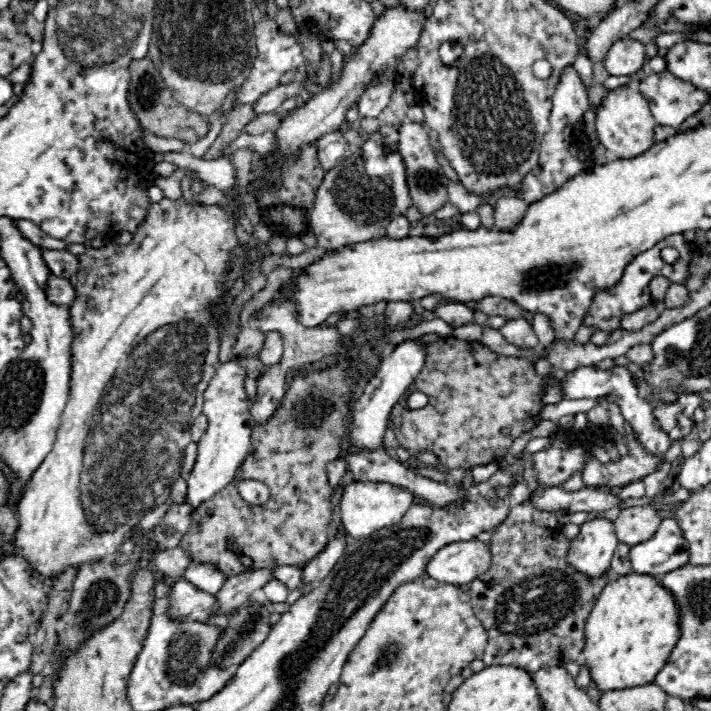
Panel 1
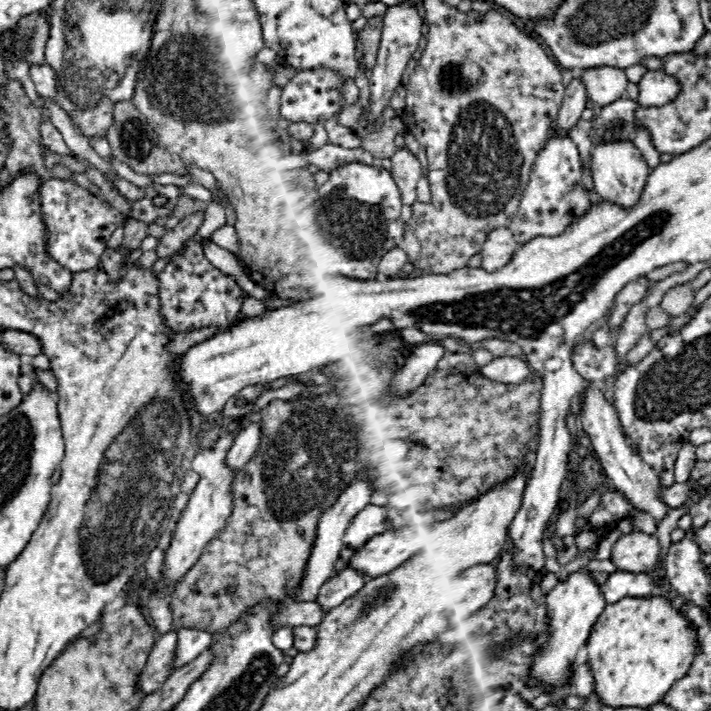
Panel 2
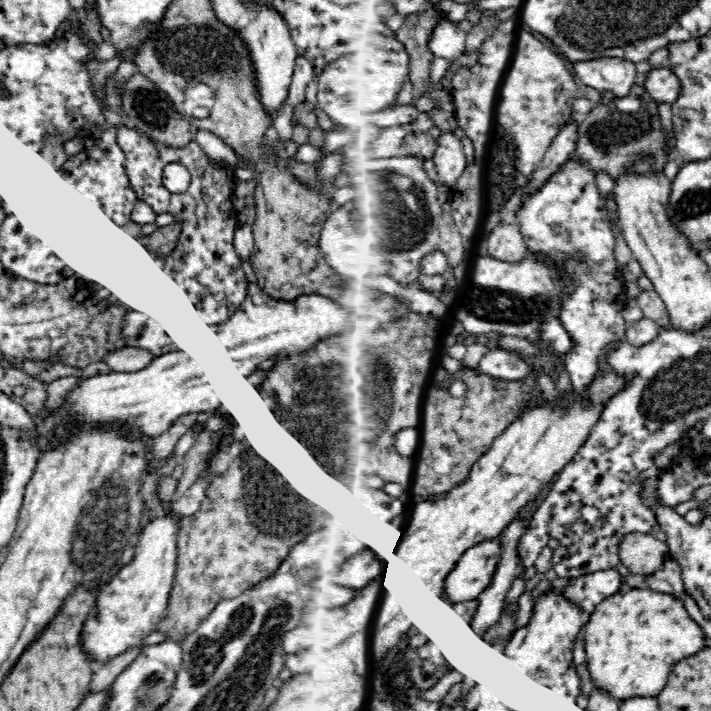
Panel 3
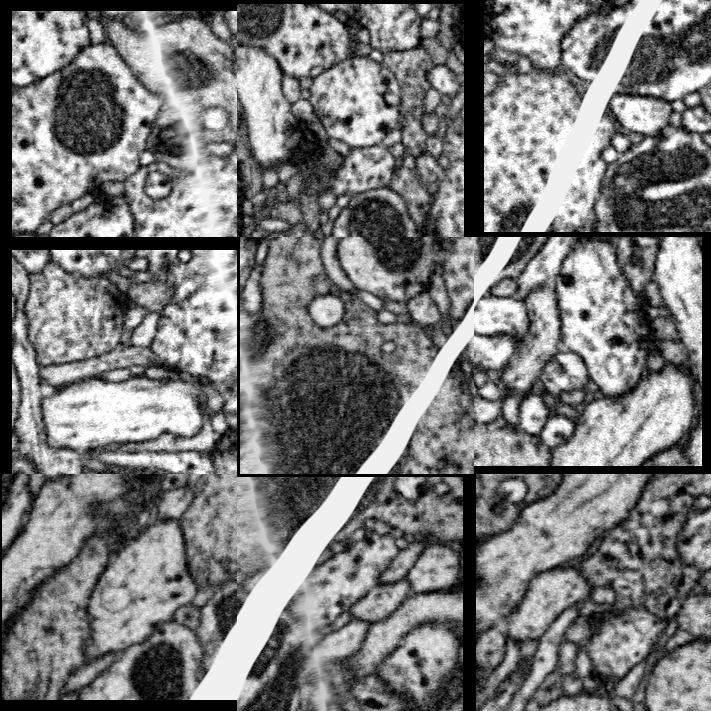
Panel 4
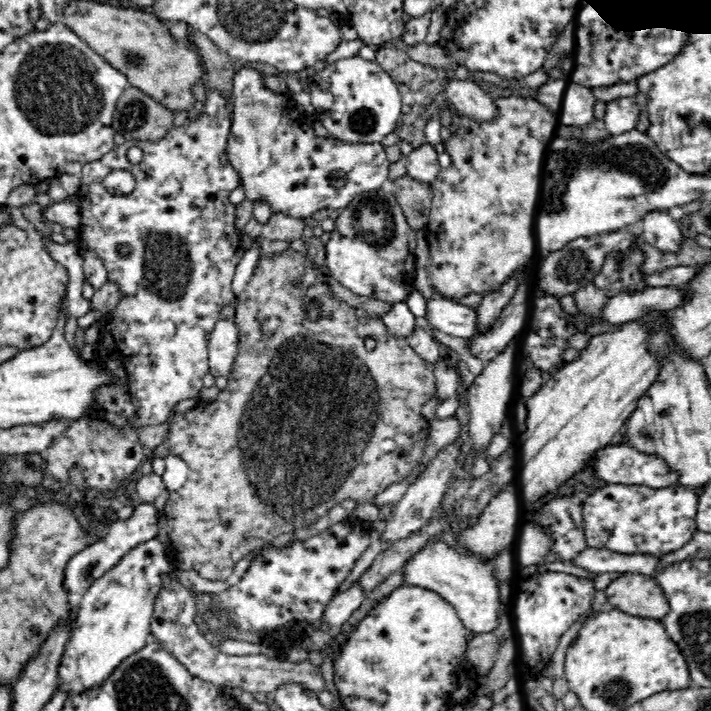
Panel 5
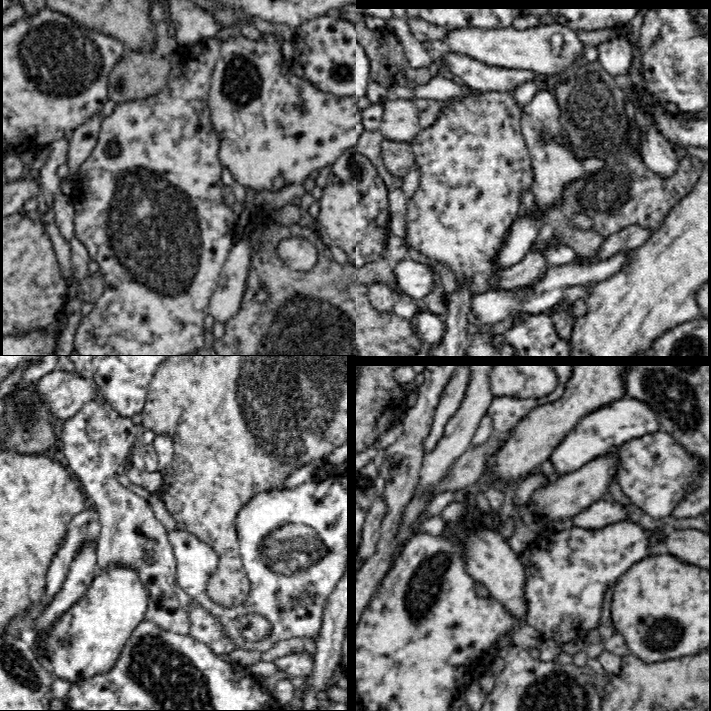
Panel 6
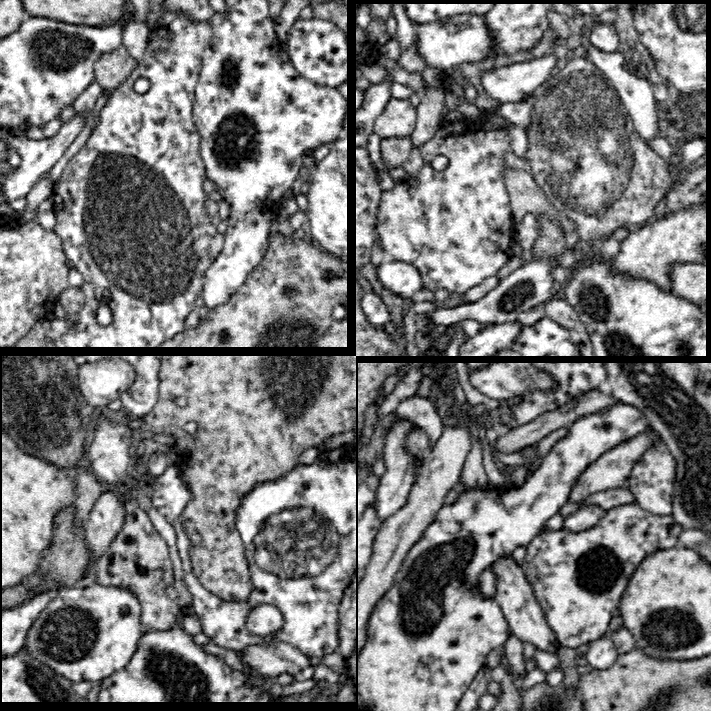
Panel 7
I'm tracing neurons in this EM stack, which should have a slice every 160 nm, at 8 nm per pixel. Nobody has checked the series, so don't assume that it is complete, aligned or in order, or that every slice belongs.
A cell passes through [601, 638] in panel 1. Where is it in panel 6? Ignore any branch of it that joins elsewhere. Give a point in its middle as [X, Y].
[668, 610]

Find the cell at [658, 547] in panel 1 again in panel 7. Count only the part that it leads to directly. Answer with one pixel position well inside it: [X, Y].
[579, 577]

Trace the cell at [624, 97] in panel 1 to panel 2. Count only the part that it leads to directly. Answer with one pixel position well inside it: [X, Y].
[620, 175]

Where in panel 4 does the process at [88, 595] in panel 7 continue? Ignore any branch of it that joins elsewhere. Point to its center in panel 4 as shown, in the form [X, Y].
[139, 590]

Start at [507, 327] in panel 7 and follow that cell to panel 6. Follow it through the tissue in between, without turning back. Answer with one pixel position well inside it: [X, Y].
[451, 401]

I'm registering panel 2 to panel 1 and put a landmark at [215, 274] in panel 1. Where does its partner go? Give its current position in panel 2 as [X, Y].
[213, 322]

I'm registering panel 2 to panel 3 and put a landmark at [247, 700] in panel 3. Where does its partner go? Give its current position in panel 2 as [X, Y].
[261, 696]

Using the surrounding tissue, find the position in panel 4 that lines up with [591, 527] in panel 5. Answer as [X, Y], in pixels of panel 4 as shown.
[671, 549]

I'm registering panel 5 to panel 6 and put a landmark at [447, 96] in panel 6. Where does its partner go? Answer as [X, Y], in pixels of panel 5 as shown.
[467, 140]

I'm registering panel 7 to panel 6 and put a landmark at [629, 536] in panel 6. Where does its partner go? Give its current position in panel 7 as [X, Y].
[633, 533]

